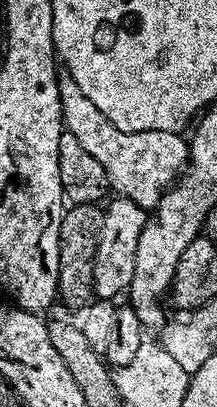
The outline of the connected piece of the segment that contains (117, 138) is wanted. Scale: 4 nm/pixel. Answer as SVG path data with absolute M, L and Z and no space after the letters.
M66 73L60 77L60 100L64 130L69 135L78 137L89 153L106 169L108 186L119 198L134 201L143 209L155 209L164 192L177 180L188 165L189 140L178 131L139 131L126 133L118 129L100 111L82 89Z

